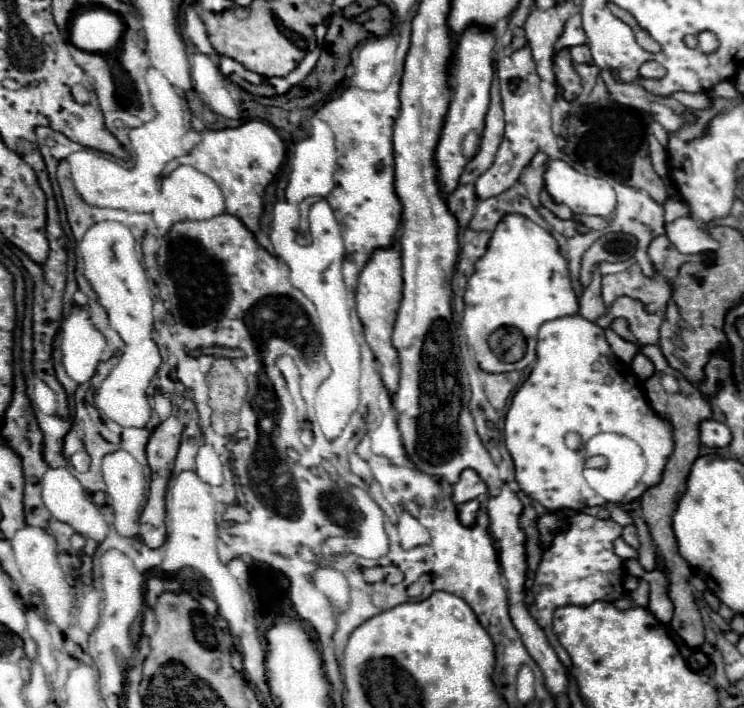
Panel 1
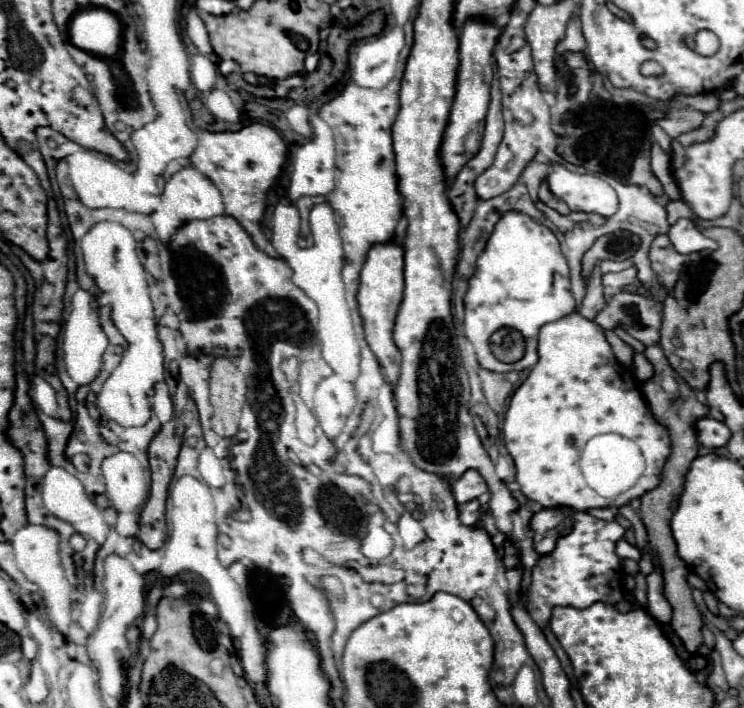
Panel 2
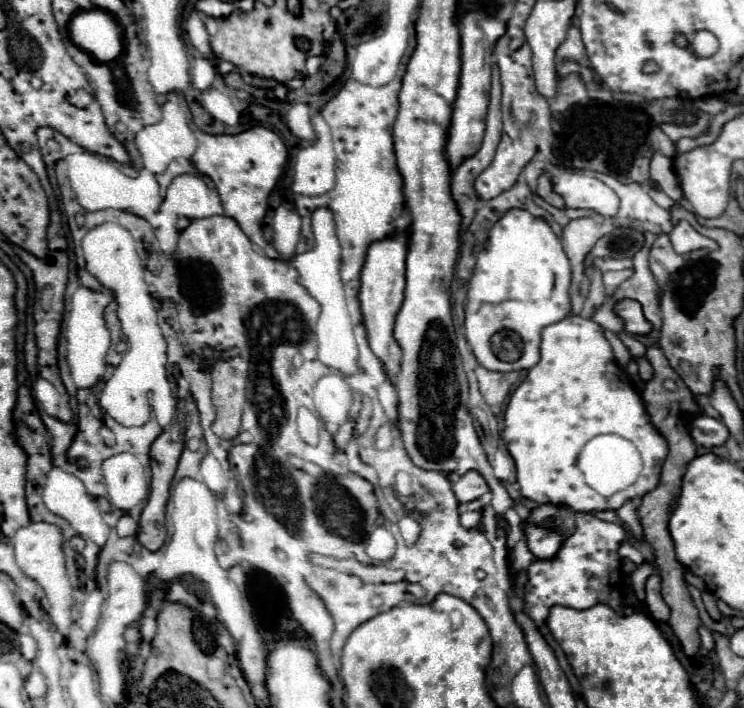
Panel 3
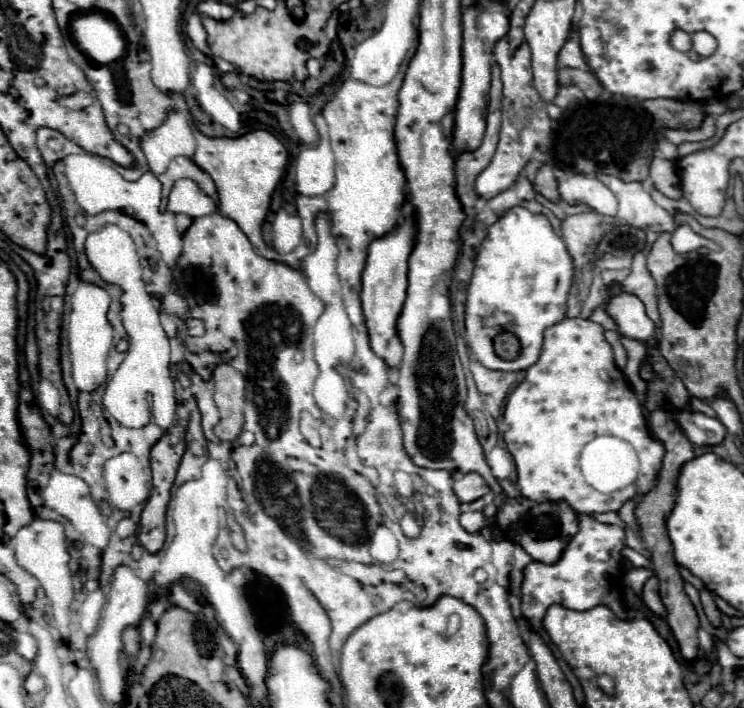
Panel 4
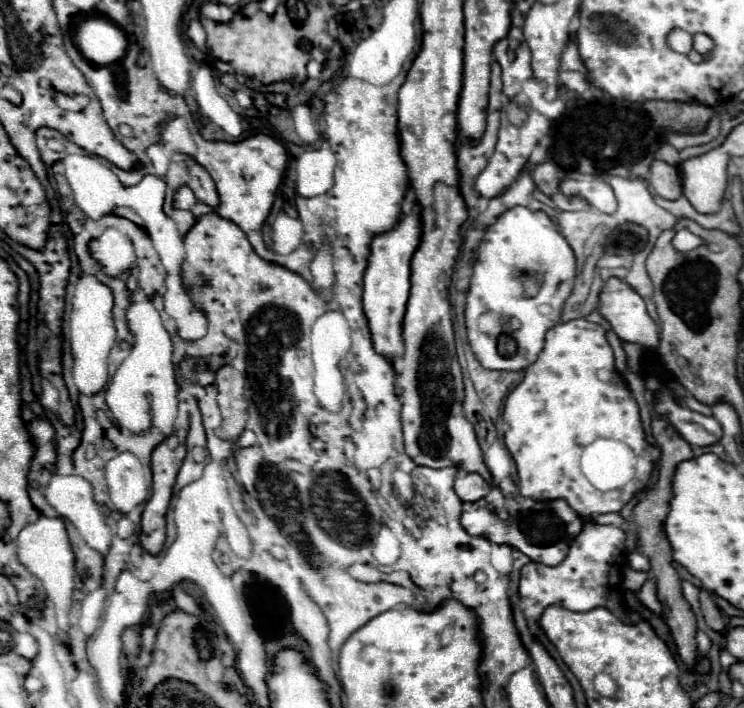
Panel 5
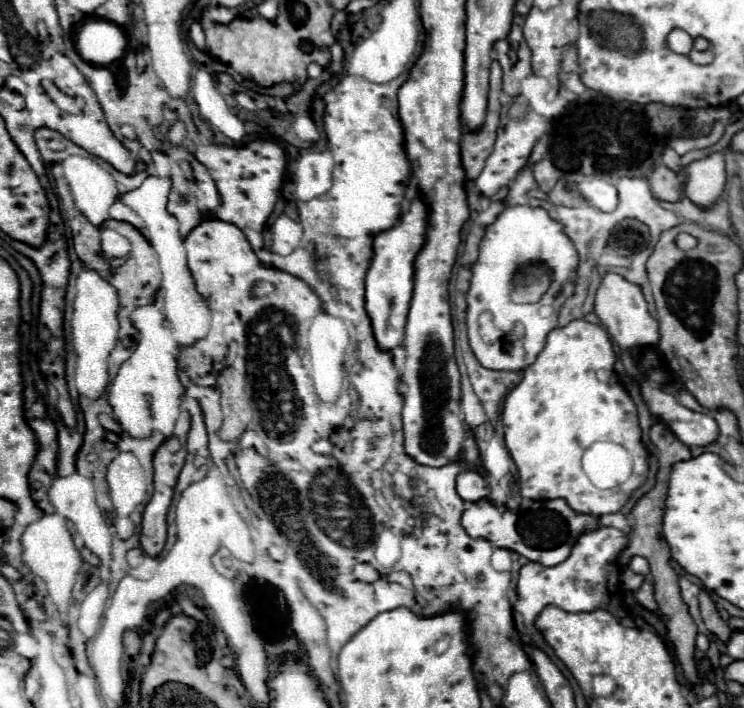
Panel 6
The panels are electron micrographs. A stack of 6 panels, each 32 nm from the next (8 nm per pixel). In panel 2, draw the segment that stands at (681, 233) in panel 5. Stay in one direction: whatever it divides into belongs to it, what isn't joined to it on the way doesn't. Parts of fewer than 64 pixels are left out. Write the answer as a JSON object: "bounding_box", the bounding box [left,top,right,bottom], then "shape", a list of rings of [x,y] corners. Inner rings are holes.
{"bounding_box":[668,220,718,254],"shape":[[[678,220],[676,224],[672,224],[668,230],[668,238],[680,254],[692,254],[692,252],[700,252],[700,250],[718,248],[718,244],[712,238],[706,238],[696,228],[696,224],[688,222],[688,220]]]}

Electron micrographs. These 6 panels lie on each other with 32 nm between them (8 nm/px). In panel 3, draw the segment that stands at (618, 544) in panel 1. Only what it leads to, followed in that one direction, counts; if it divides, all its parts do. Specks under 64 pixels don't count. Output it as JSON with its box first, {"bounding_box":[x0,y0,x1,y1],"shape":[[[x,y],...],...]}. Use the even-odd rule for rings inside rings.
{"bounding_box":[618,540,644,564],"shape":[[[626,540],[620,544],[620,548],[618,548],[618,554],[622,556],[622,558],[628,558],[628,560],[632,560],[634,564],[642,564],[644,562],[644,556],[634,548],[634,546],[630,546]]]}

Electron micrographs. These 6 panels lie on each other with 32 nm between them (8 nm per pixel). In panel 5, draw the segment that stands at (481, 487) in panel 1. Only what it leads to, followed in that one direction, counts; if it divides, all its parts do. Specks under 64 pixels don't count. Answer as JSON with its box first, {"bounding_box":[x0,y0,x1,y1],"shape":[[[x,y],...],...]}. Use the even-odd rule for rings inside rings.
{"bounding_box":[454,472,490,502],"shape":[[[470,472],[456,478],[454,490],[462,502],[476,502],[490,492],[490,484],[480,474]]]}

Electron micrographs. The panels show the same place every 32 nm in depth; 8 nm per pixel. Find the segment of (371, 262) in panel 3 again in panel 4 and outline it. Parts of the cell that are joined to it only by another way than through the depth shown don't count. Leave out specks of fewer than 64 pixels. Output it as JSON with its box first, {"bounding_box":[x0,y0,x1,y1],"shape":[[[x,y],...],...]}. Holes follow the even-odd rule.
{"bounding_box":[362,220,412,370],"shape":[[[406,220],[400,228],[394,232],[374,240],[368,248],[368,260],[362,272],[362,310],[366,318],[370,348],[374,354],[378,354],[390,370],[398,370],[398,364],[402,360],[402,344],[396,340],[396,316],[400,314],[400,308],[404,304],[404,292],[408,286],[406,274],[408,274],[408,252],[412,250],[412,220]]]}

